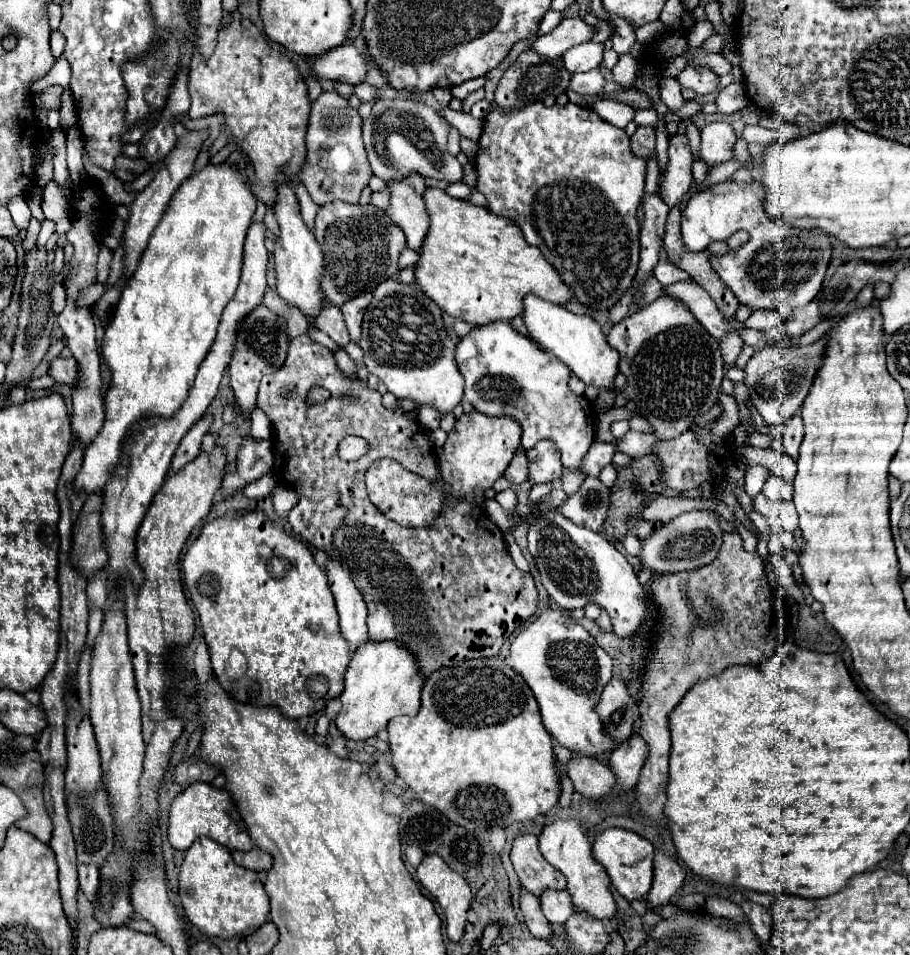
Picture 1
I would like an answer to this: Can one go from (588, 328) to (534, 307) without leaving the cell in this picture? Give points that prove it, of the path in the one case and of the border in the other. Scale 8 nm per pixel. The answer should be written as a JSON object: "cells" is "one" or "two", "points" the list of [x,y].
{"cells":"one","points":[[561,323]]}

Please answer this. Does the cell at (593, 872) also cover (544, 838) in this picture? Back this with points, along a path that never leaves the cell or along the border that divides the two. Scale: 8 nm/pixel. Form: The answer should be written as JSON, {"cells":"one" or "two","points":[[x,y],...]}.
{"cells":"one","points":[[591,870],[564,864]]}

